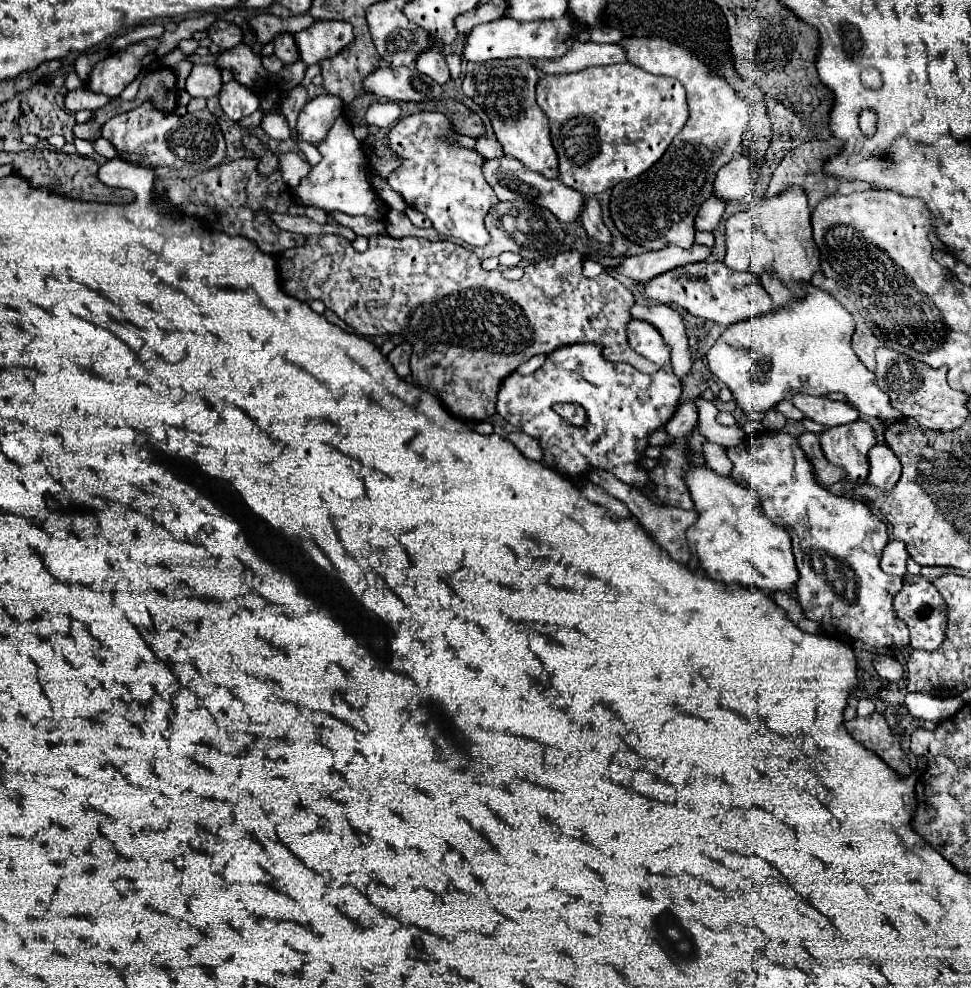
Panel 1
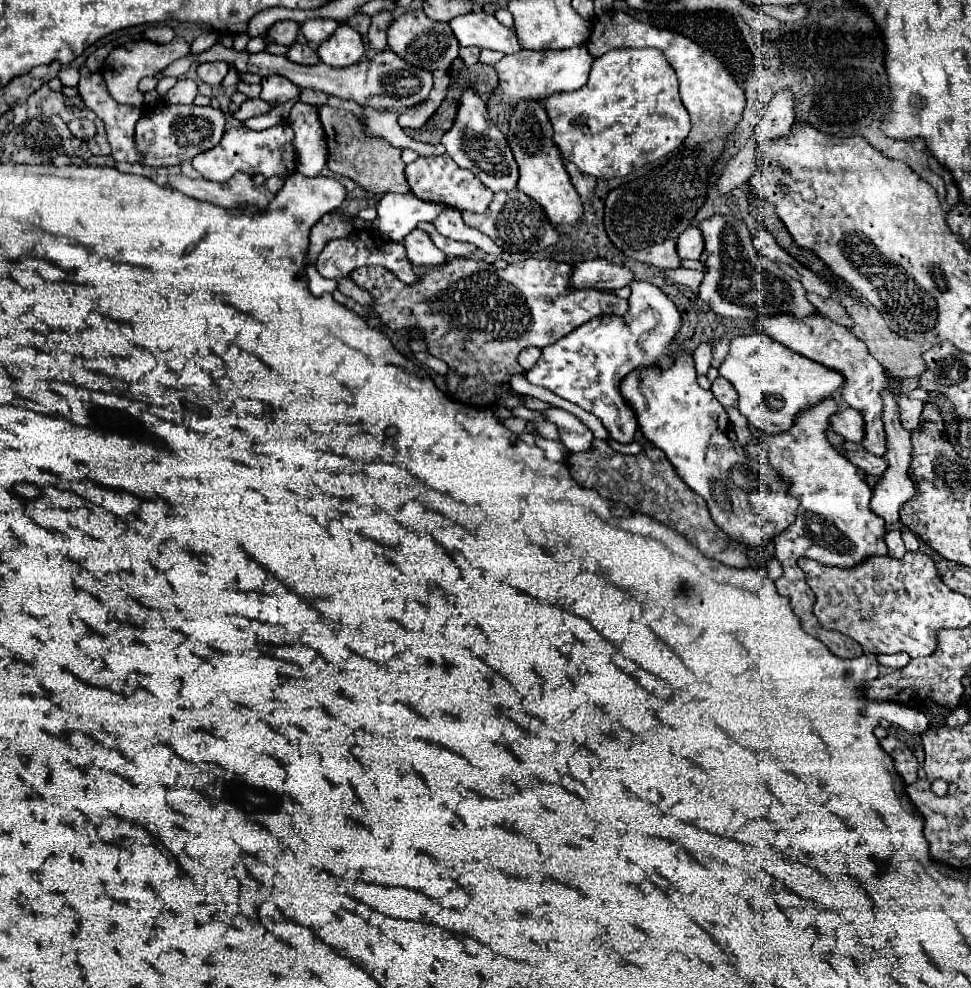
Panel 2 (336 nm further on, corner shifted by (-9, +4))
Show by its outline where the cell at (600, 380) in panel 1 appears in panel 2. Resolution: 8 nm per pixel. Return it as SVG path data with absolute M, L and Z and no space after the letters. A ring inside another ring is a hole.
M631 281L631 297L629 297L627 315L623 315L623 317L601 315L597 319L583 323L581 327L577 327L575 331L571 331L557 343L545 347L539 361L535 363L533 369L529 369L525 373L525 377L529 383L541 385L541 387L553 391L555 395L593 413L607 427L611 439L615 439L619 443L631 443L635 437L635 431L637 431L637 415L635 415L633 407L623 399L619 385L621 385L623 377L627 377L633 371L659 369L661 363L667 363L669 345L671 345L673 337L679 333L679 329L681 329L681 313L677 311L675 303L659 287L655 287L651 283Z

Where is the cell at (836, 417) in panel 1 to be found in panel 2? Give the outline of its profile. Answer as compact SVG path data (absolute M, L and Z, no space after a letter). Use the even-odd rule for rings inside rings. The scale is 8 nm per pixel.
M845 407L831 415L831 429L847 441L859 443L863 439L863 415L853 407Z

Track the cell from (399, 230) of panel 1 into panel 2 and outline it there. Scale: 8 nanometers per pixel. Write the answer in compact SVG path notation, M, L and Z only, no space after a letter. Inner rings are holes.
M519 189L495 193L491 205L481 215L463 211L463 221L469 227L479 229L487 237L491 237L507 253L537 253L537 251L545 251L547 247L555 245L561 239L561 233L547 219L545 211L535 203L535 199L531 199L529 195L523 195Z

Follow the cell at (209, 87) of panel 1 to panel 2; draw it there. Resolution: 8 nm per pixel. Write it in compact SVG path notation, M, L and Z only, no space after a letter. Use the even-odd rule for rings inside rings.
M215 61L215 63L201 63L197 67L197 75L203 83L209 83L209 85L219 85L223 81L223 77L227 75L227 69L229 65L223 63L223 61Z

